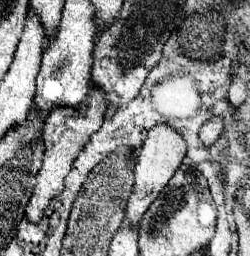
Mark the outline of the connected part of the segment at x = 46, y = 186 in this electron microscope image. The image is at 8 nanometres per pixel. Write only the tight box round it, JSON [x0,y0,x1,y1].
[26,87,108,223]

